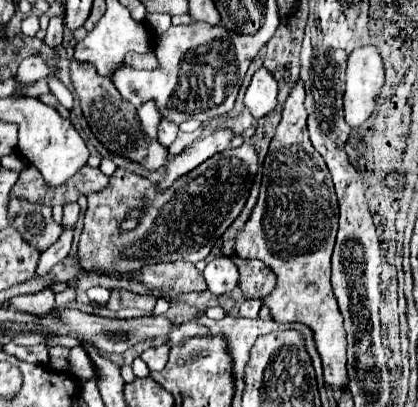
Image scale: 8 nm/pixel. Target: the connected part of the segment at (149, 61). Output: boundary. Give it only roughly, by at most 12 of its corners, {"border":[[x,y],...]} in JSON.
{"border":[[128,53],[124,63],[136,69],[154,69],[158,67],[156,55]]}

